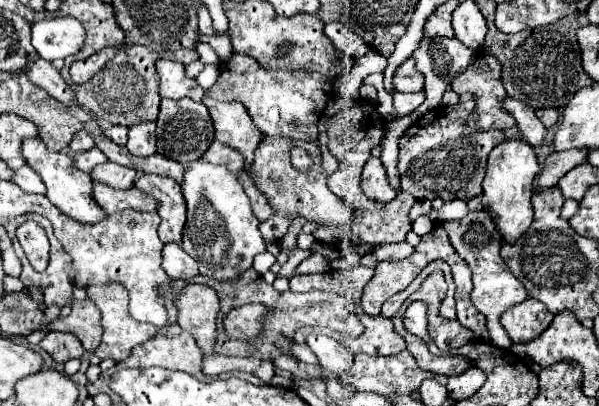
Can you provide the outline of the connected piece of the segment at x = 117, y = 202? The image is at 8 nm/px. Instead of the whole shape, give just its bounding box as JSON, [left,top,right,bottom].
[92,179,158,215]

